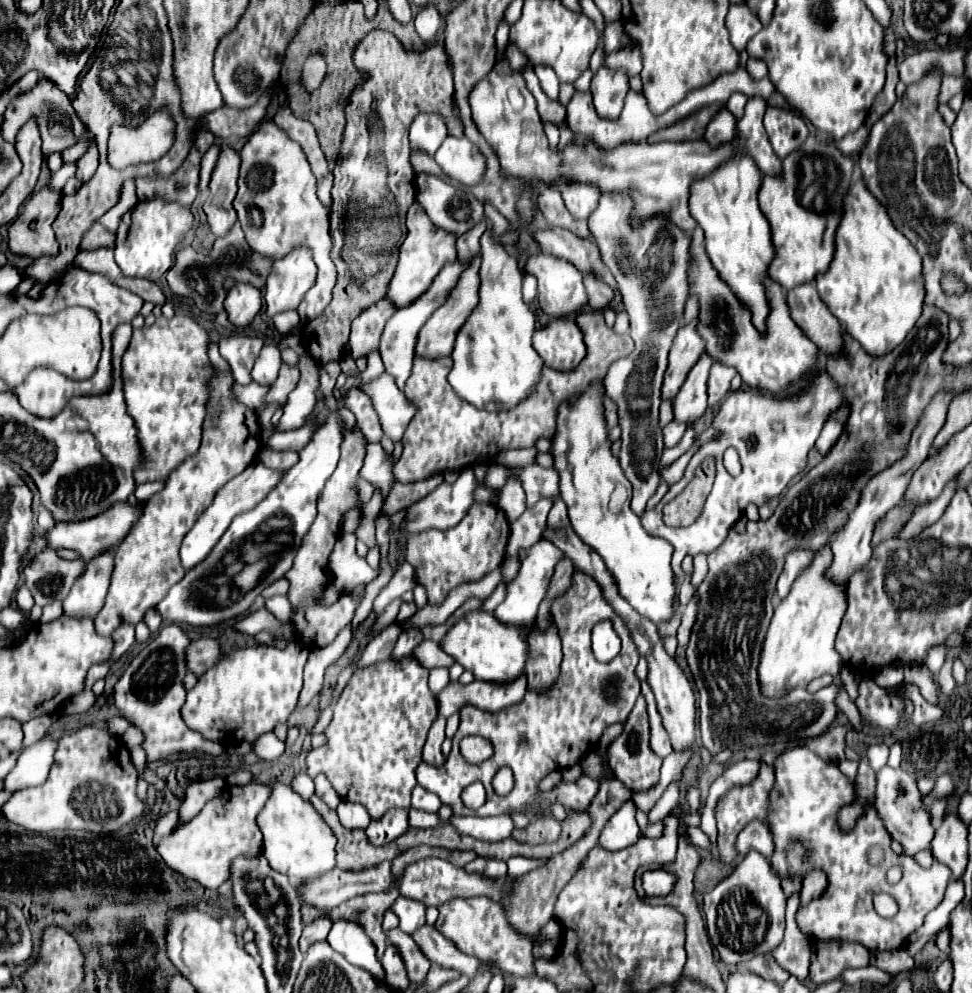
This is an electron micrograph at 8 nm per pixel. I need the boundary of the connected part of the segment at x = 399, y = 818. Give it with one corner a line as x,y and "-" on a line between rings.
392,808
382,818
372,820
370,826
366,828
366,834
374,846
382,846
396,840
406,830
408,830
408,810

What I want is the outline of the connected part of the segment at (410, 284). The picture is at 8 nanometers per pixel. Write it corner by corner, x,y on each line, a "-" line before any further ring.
418,202
410,206
410,212
406,216
406,226
408,226
408,236
400,246
398,266
390,280
390,292
388,292
396,308
412,304
420,294
424,294
430,288
434,276
444,268
444,264
456,260
456,236
442,228
436,228

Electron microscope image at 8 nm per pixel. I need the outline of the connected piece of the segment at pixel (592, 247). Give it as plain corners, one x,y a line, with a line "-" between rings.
562,228
538,230
534,232
534,238
542,246
542,252
554,254
564,260
572,260
578,270
588,272
596,278
604,276
600,250
592,238
578,238
570,230
562,230

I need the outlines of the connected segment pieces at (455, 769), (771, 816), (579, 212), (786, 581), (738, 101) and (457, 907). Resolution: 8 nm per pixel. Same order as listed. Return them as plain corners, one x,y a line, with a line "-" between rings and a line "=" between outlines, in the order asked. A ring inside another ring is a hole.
576,570
570,592
566,592
566,596
558,598
558,604
554,604
554,622
564,646
564,660
562,660
558,684
554,684
554,688
546,696
534,696
532,692
526,692
526,698
522,700
522,704
514,708
504,708
502,712
494,712
494,714
480,712
472,704
464,706
460,710
460,728
452,740
452,752
448,754
446,762
434,768
426,768
426,764
422,762
420,768
416,770
418,784
434,792
444,806
450,806
454,816
472,814
462,804
460,796
466,786
480,780
486,786
488,800
478,810
478,816
522,812
542,820
544,810
538,810
540,780
554,770
554,764
560,764
560,768
556,770
578,764
582,756
586,756
586,752
598,744
604,728
616,722
626,722
626,716
634,708
634,702
640,696
640,682
634,674
634,668
640,658
638,650
630,640
624,620
614,616
614,610
610,608
610,604
606,604
602,592
598,590
598,584
590,582
588,586
586,580
588,578
-
600,620
612,620
614,630
622,640
622,650
610,664
596,662
590,648
590,632
594,624
598,624
-
608,680
618,680
614,690
612,688
608,690
-
608,692
614,694
614,700
608,700
-
508,732
510,732
510,758
508,758
-
464,736
482,736
490,740
490,744
494,746
492,758
480,764
466,762
458,746
-
502,766
508,766
514,774
514,788
506,796
498,796
492,788
492,780
=
806,744
788,748
774,760
772,766
776,780
774,788
770,790
766,814
774,840
770,864
776,868
776,872
822,870
828,878
828,888
822,892
822,896
812,900
796,914
800,930
820,942
858,940
870,950
896,950
904,946
908,936
922,926
926,914
942,902
946,886
952,878
950,870
940,862
934,862
930,868
922,868
912,856
894,854
890,850
890,834
884,830
884,824
872,804
866,804
864,814
856,820
852,830
842,830
838,826
838,810
858,800
854,784
838,770
836,762
822,760
-
872,846
880,846
884,852
884,860
876,866
868,864
868,850
-
892,866
902,868
902,878
896,884
886,880
886,872
-
878,892
886,892
892,898
898,898
896,916
882,918
876,914
872,896
-
920,892
926,892
928,898
920,898
=
556,181
551,188
561,192
566,208
576,220
586,220
590,212
594,212
594,208
598,206
600,190
596,185
574,184
574,186
569,186
563,181
=
796,548
794,552
786,554
784,570
782,570
782,574
778,578
778,586
776,586
780,598
784,598
790,592
794,580
802,574
802,570
806,570
812,564
814,556
816,556
816,552
810,548
=
732,94
730,100
726,102
726,108
734,114
736,120
742,118
742,114
744,114
744,106
746,106
746,100
748,100
748,98
744,98
742,94
=
474,896
474,898
452,898
446,904
438,906
438,920
436,920
436,928
444,934
450,936
450,940
454,940
454,944
458,944
458,948
474,954
474,956
484,956
484,960
498,960
500,968
506,968
510,974
514,976
530,976
534,974
534,958
532,958
532,942
530,936
516,932
516,928
508,922
504,910
500,904
494,904
490,898
486,896

